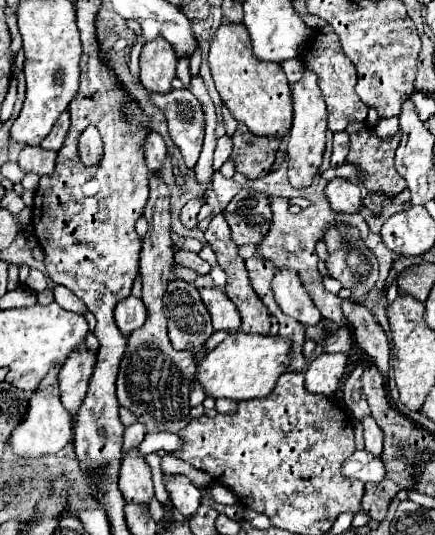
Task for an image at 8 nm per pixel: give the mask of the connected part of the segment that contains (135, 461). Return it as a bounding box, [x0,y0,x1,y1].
[119,449,155,505]

